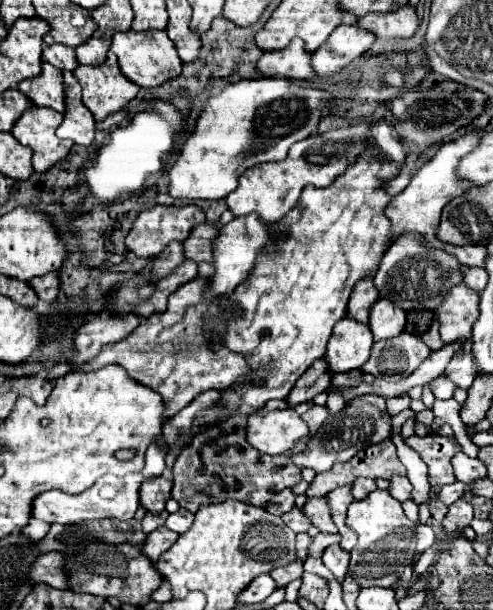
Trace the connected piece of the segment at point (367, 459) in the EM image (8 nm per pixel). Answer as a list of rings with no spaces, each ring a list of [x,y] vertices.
[[[386,439],[382,443],[368,445],[350,461],[336,463],[330,471],[316,475],[306,491],[306,497],[326,497],[336,487],[352,485],[356,477],[390,479],[392,475],[406,475],[406,469],[398,459],[396,445]]]

